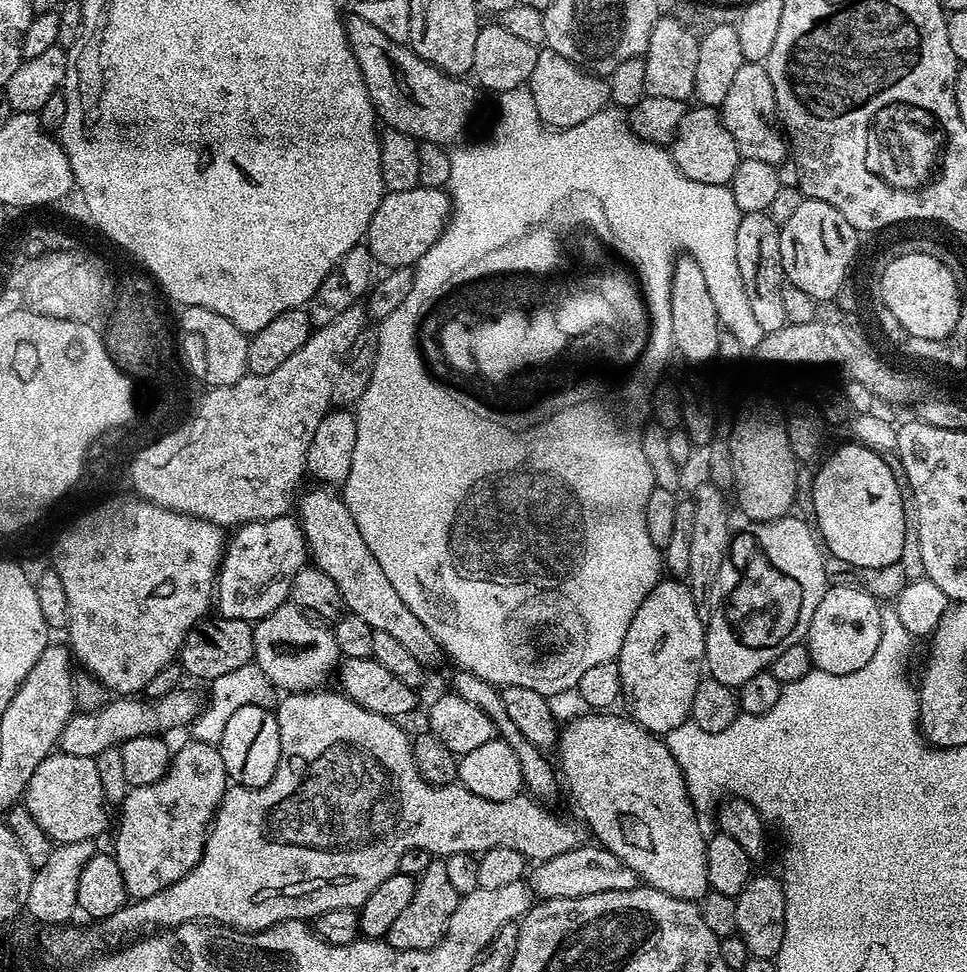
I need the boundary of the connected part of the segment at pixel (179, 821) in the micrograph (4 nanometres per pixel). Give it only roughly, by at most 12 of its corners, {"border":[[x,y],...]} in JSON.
{"border":[[194,739],[118,805],[114,855],[132,900],[198,866],[230,787]]}

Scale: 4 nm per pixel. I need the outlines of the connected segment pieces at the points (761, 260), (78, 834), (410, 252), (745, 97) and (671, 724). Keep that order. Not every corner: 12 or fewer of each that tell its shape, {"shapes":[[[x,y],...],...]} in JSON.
{"shapes":[[[741,215],[738,274],[765,333],[788,323],[780,230]],[[56,750],[22,807],[56,844],[108,828],[95,759]],[[444,188],[385,191],[366,246],[388,270],[415,266],[451,214]],[[744,63],[718,109],[745,160],[783,165],[774,82]],[[687,583],[646,594],[619,654],[627,715],[692,714],[705,621]]]}

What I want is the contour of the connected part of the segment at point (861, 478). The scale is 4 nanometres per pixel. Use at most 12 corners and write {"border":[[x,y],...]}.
{"border":[[848,442],[811,477],[819,539],[855,570],[900,563],[903,500]]}

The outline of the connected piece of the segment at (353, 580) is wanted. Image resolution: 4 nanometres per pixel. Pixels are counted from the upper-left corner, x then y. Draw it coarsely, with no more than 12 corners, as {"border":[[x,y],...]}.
{"border":[[316,486],[298,500],[311,563],[343,607],[425,669],[444,649],[398,598],[354,514]]}

